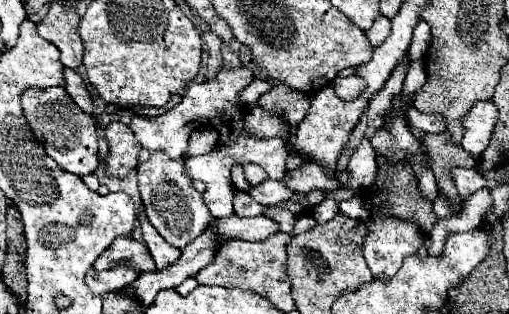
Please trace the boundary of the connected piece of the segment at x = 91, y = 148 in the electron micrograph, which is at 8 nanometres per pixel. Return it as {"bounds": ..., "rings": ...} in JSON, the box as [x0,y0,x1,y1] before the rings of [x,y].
{"bounds":[22,87,100,177],"rings":[[[64,87],[28,89],[22,95],[22,107],[36,139],[64,171],[74,173],[78,177],[96,171],[100,159],[98,159],[98,133],[94,119],[84,111],[80,111],[80,107],[76,107],[76,103],[66,95]]]}

